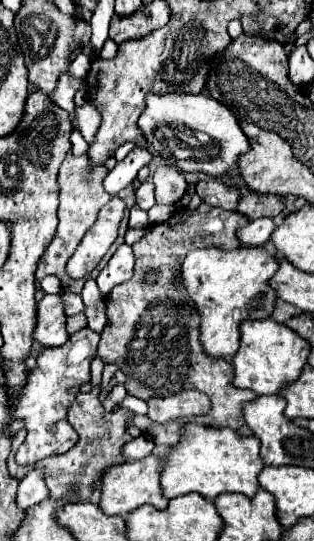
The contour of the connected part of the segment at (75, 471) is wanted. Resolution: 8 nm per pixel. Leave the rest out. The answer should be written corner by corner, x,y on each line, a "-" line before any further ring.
99,386
87,394
77,394
75,402
67,410
69,424
75,428
75,432
79,432
77,444
71,450
67,450
65,454
49,456
49,458
43,458
41,462
37,462
37,468
45,468
45,482
49,488
49,496
61,498
61,494
65,494
65,490
69,490
69,486
73,484
75,478
91,478
91,480
77,480
83,486
89,486
89,490
83,488
83,496
79,498
79,502
87,502
91,496
91,486
97,480
97,476
101,474
101,470
111,464
125,462
121,458
121,448
125,442
131,440
131,436
127,434
127,422
131,420
131,416
133,416
133,412
127,408
117,408
115,412
107,412
99,402

